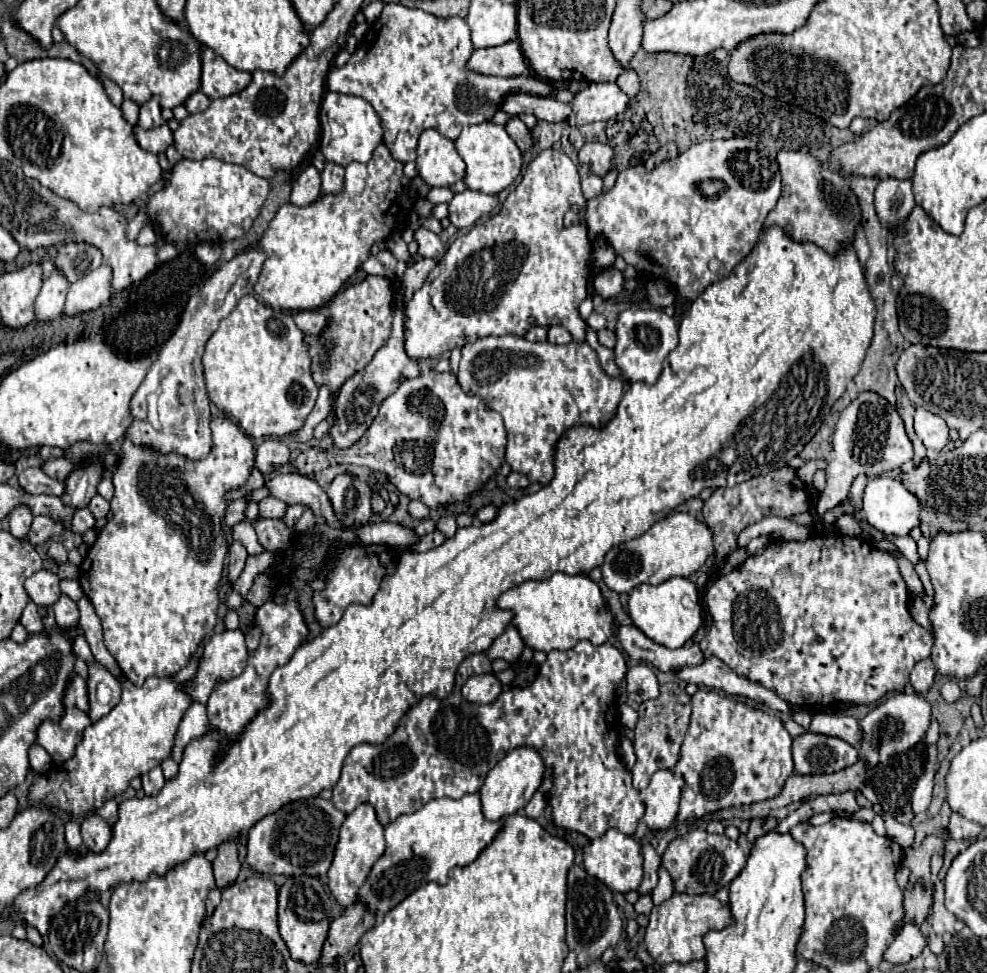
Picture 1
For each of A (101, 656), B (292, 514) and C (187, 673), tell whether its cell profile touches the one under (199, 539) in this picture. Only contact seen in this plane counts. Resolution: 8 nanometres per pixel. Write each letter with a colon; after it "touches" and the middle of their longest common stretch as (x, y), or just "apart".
A: touches (102, 633)
B: apart
C: touches (182, 668)

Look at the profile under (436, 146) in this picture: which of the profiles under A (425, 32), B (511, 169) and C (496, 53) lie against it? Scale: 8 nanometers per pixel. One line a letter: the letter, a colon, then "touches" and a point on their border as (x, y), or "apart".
A: touches (437, 132)
B: touches (461, 158)
C: apart

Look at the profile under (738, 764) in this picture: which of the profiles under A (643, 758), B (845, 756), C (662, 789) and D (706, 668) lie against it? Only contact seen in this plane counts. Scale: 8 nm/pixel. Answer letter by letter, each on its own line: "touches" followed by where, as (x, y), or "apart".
A: touches (686, 730)
B: touches (792, 756)
C: touches (679, 802)
D: touches (718, 691)

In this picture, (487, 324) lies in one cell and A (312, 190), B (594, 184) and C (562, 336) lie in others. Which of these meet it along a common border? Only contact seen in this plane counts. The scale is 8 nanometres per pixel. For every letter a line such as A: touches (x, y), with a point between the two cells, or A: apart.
A: apart
B: touches (582, 190)
C: touches (563, 328)

